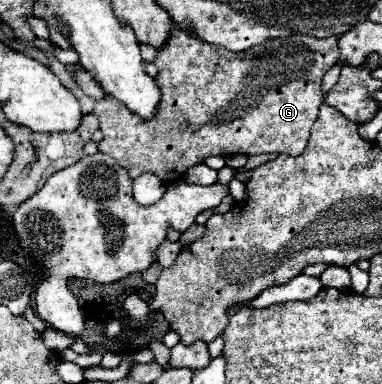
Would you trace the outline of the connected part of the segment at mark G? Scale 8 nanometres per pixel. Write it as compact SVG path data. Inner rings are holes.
M174 27L168 45L156 53L154 61L160 71L156 83L162 89L162 101L156 117L152 121L144 121L132 115L130 109L124 109L120 101L112 101L112 97L96 101L94 115L100 119L104 133L98 149L124 167L132 179L142 173L154 173L158 177L164 173L182 175L186 169L202 163L210 155L300 155L308 145L310 127L314 125L320 101L324 99L320 91L322 77L336 63L336 41L336 37L316 39L292 35L280 41L268 41L244 53L228 53L226 49L216 49L216 45L202 43L198 37Z

